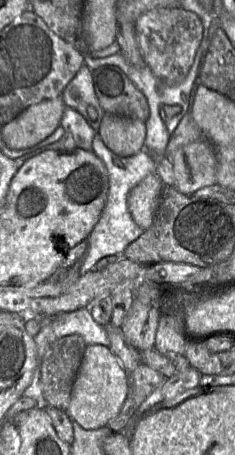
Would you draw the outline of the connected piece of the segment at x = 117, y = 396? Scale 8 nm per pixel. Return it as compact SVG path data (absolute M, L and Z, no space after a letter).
M100 344L87 345L74 381L69 407L65 412L82 428L94 430L117 416L128 392L127 372L111 350Z

